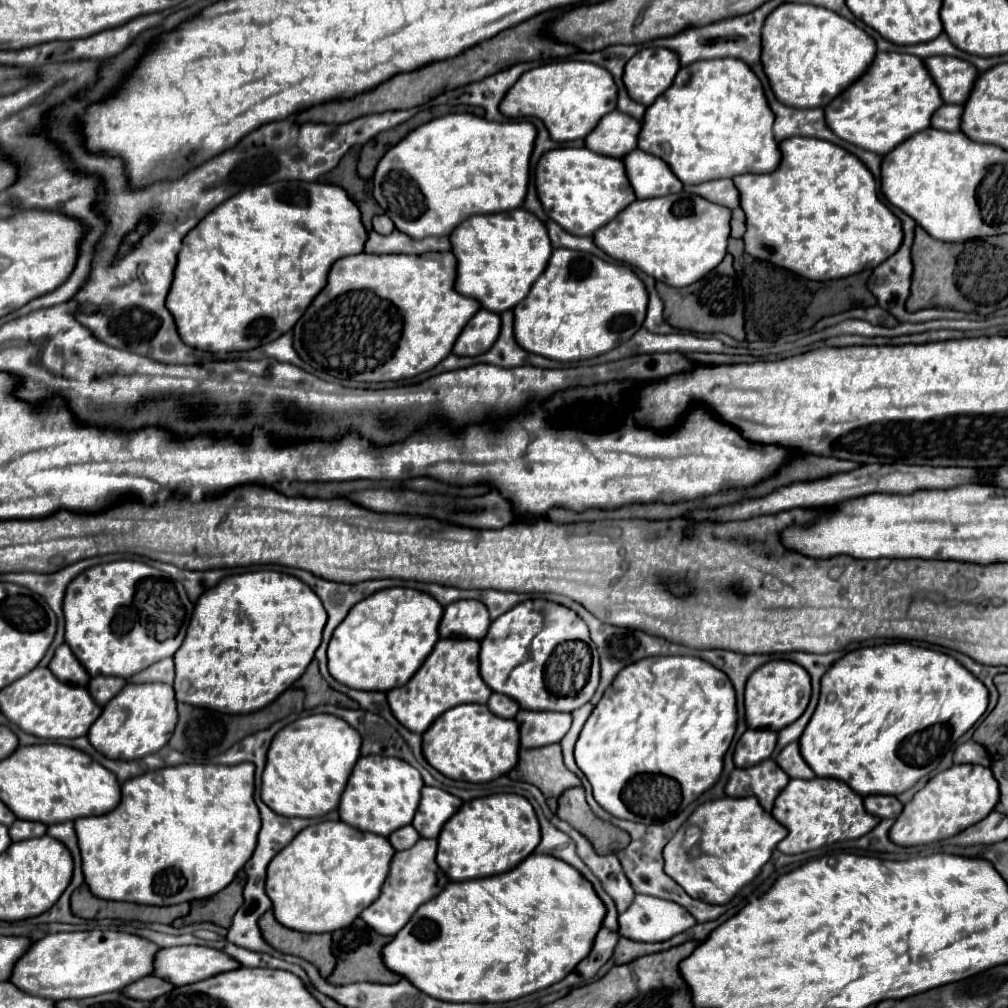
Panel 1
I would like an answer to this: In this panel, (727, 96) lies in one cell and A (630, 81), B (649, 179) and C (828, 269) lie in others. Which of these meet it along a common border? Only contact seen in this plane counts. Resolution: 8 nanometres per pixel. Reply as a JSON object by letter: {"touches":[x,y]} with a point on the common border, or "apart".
{"A":{"touches":[666,88]},"B":{"touches":[662,161]},"C":{"touches":[764,172]}}

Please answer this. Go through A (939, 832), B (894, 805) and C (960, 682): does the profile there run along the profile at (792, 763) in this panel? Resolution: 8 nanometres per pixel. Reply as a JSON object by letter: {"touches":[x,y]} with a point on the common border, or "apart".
{"A":"apart","B":"apart","C":{"touches":[805,759]}}

